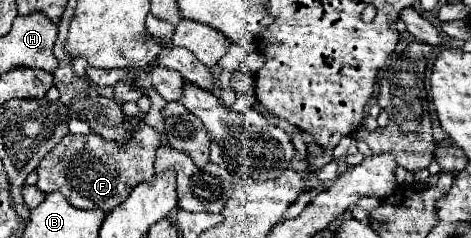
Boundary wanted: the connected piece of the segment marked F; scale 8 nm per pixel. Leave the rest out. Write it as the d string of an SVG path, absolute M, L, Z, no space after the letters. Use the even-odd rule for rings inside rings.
M143 125L125 145L105 141L97 135L65 135L63 141L49 151L37 171L37 189L43 193L59 191L77 209L103 209L111 213L123 203L135 185L153 179L153 147L161 139L159 131Z

